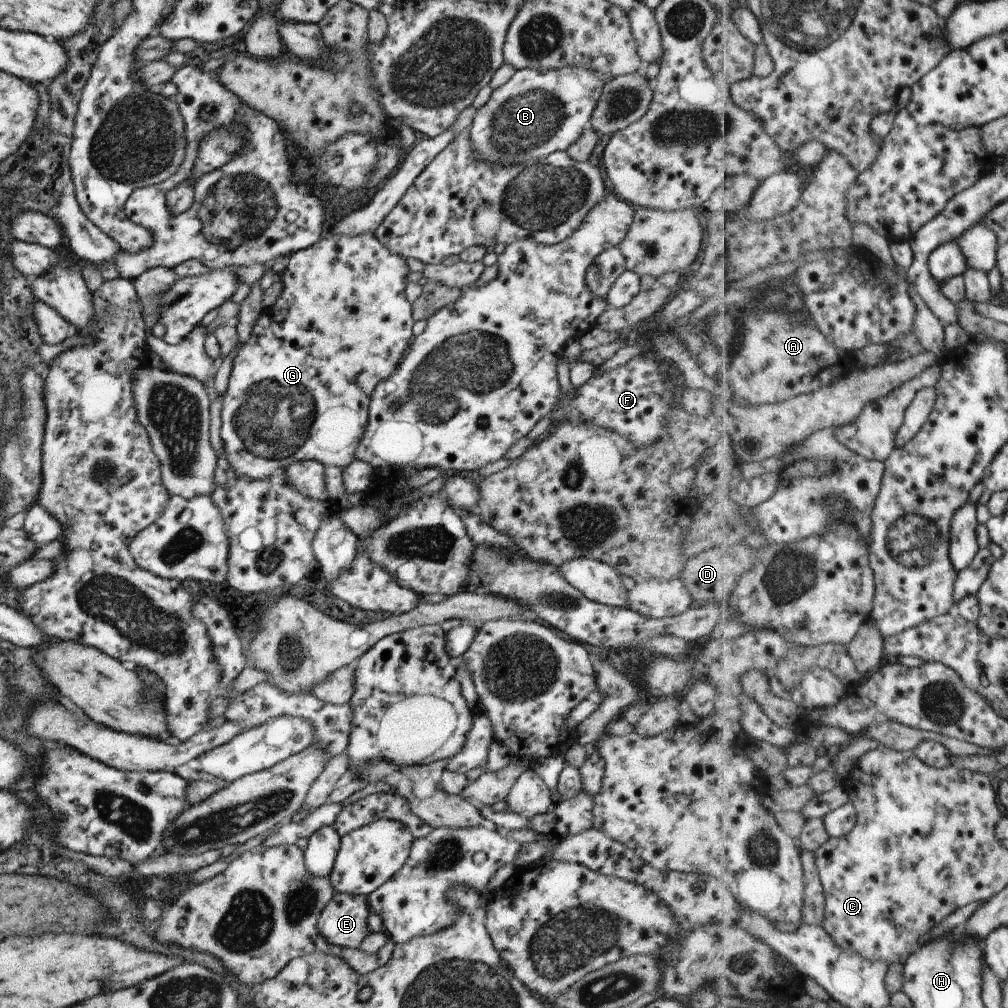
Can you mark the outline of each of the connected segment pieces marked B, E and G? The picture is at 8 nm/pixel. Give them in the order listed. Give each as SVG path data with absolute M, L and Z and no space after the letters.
M577 66L546 70L539 68L515 70L513 76L502 86L495 88L489 100L476 110L473 121L467 127L471 146L479 154L479 158L489 160L491 164L499 161L499 166L507 166L507 163L520 164L526 159L542 160L554 151L565 151L589 125L593 108L607 81L597 72Z
M337 892L319 914L317 929L329 944L358 949L369 934L367 916L365 896Z
M333 232L326 233L314 245L293 252L289 256L289 262L282 274L282 293L279 294L275 303L257 318L257 321L253 324L251 334L243 342L243 346L239 346L239 350L233 358L227 387L222 395L223 398L221 398L223 404L221 404L219 437L223 442L223 451L227 456L227 462L231 464L231 468L235 470L237 477L264 480L271 474L299 460L318 461L323 467L337 466L341 470L352 462L355 448L357 448L367 424L367 408L371 400L371 394L375 390L375 386L395 370L403 352L407 350L413 338L411 327L414 319L412 318L411 303L407 301L404 294L405 286L407 286L406 275L409 272L405 259L389 252L371 232L363 232L363 234L357 234L357 236L345 236L345 234L333 234Z

